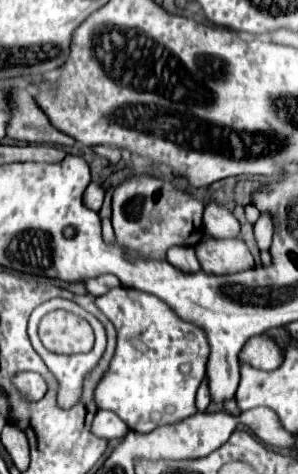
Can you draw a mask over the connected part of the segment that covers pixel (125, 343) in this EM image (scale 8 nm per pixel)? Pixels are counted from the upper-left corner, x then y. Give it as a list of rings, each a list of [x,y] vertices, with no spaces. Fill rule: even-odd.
[[[113,288],[97,298],[101,312],[113,322],[117,330],[117,350],[111,364],[99,384],[95,386],[95,402],[101,410],[115,412],[131,430],[151,432],[165,424],[175,424],[197,412],[195,392],[205,376],[205,362],[209,356],[209,344],[201,328],[183,322],[171,308],[167,308],[157,296],[129,288]]]

